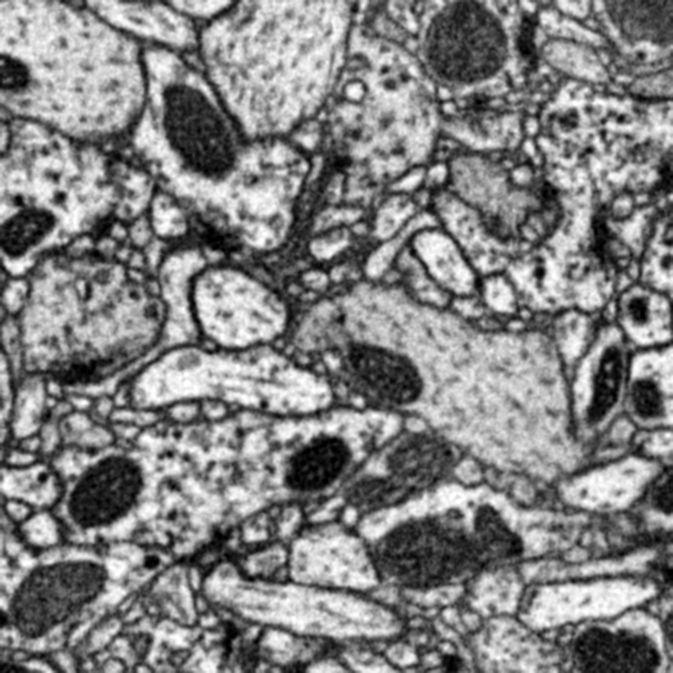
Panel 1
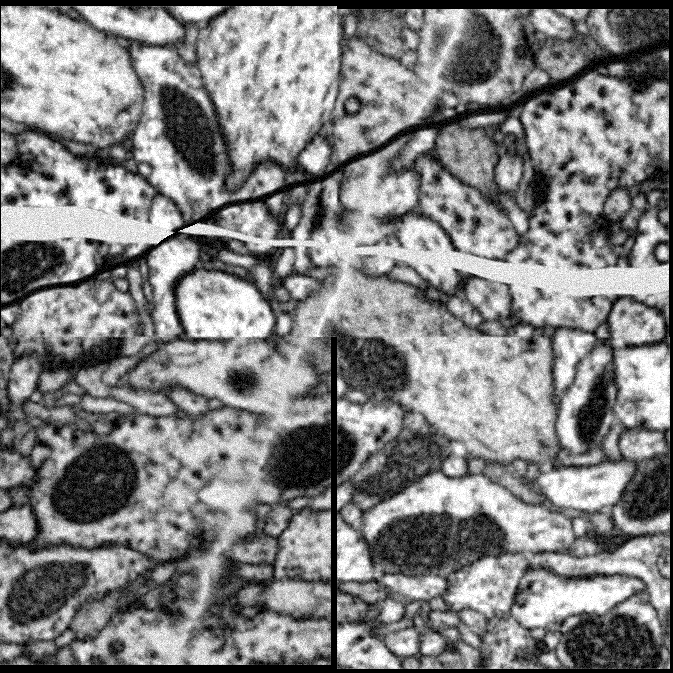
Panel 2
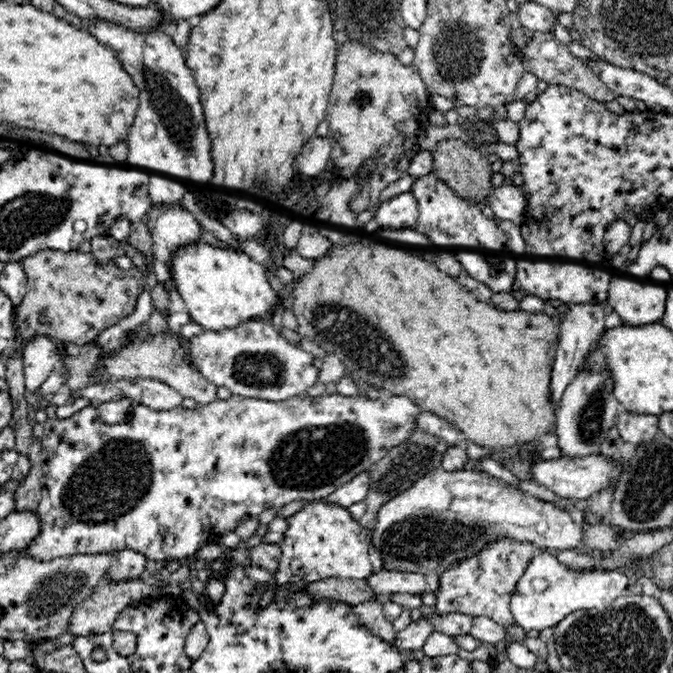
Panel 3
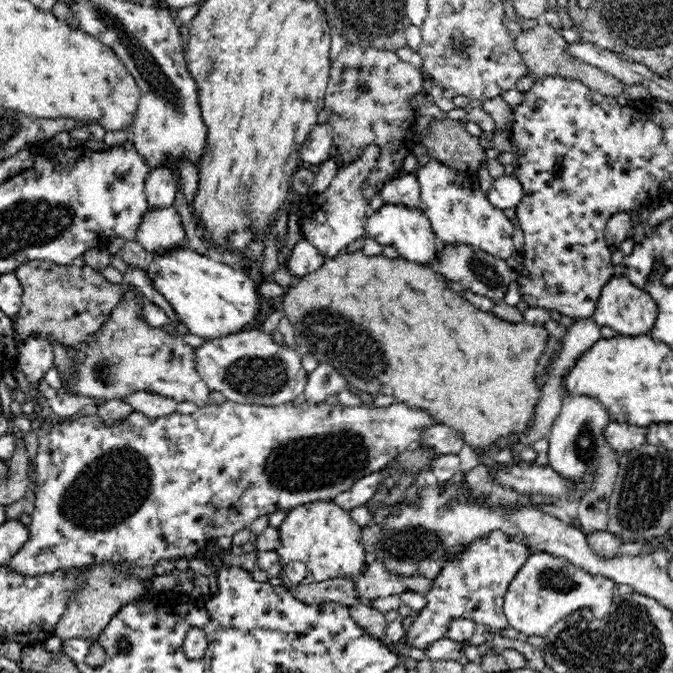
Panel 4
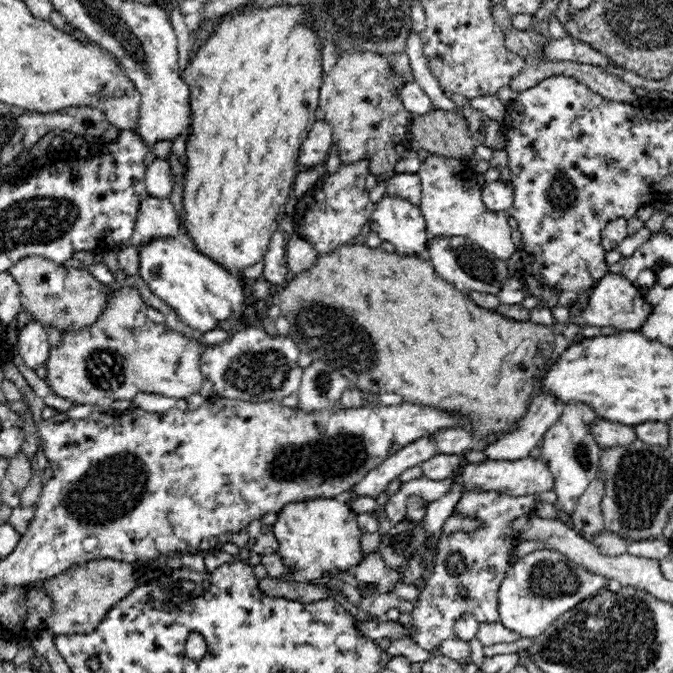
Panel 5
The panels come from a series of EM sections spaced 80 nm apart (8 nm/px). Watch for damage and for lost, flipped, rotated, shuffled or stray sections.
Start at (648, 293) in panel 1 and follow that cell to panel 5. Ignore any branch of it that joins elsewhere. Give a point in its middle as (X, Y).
(614, 301)

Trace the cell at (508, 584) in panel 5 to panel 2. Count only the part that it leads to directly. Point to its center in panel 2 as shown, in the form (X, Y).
(543, 598)

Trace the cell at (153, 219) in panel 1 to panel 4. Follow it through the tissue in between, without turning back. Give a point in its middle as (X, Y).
(160, 186)

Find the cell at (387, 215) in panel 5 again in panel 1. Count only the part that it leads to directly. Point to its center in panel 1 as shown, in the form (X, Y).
(444, 261)

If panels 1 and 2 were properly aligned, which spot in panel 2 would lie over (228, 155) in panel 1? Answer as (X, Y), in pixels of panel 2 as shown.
(230, 170)

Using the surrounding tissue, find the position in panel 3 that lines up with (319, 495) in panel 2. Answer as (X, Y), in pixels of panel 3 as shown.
(326, 496)

